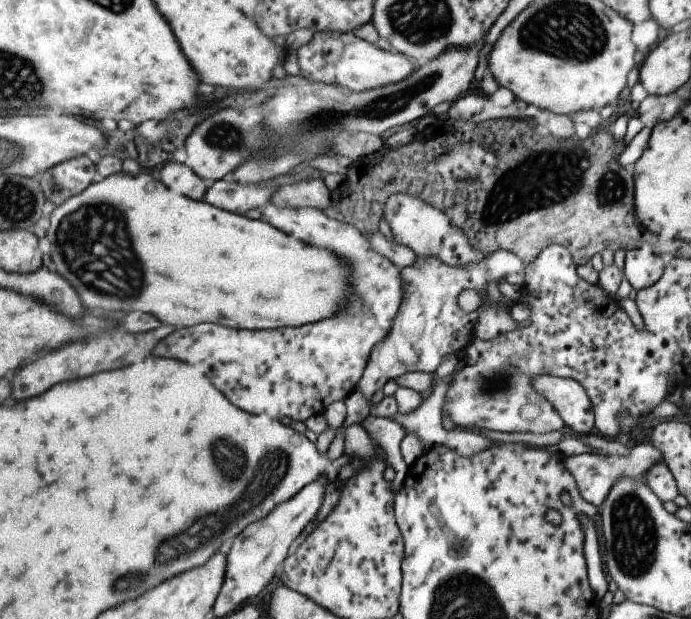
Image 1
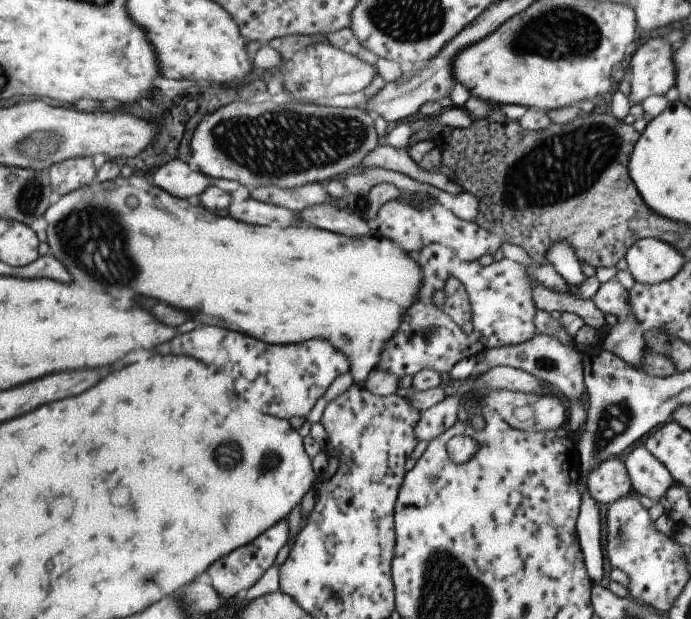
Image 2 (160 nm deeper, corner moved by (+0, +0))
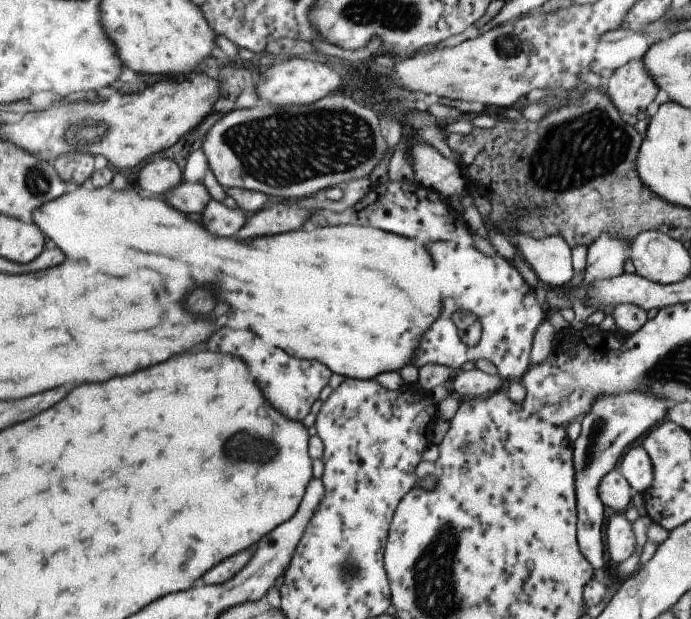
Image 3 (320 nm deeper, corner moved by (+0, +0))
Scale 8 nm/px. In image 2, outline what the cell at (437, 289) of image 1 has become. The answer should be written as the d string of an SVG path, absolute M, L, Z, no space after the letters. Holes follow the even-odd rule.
M431 243L424 246L417 256L417 264L422 272L422 283L416 301L405 311L396 333L386 342L382 353L378 357L375 368L391 372L400 378L409 374L413 376L421 369L431 369L439 374L448 374L451 367L459 360L476 356L483 351L498 349L501 347L517 346L526 343L535 335L534 316L537 308L531 300L531 288L528 274L523 265L503 257L492 261L487 266L481 266L476 260L469 260L469 254L453 254L445 246L439 243ZM455 278L468 296L470 302L471 322L473 330L465 334L443 311L433 303L433 292L444 288L446 280Z

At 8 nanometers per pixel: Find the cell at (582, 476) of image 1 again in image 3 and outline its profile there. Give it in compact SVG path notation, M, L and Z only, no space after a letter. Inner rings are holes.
M610 470L597 487L598 497L605 506L609 506L615 513L622 513L632 500L633 490L624 476L617 470Z

